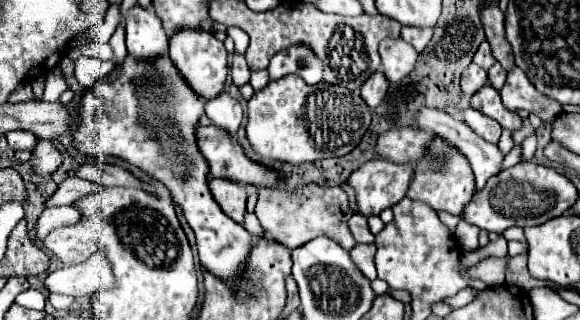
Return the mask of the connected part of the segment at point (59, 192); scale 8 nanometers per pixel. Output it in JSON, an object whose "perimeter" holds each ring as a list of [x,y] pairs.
{"perimeter":[[[68,177],[64,179],[58,189],[46,199],[46,207],[52,207],[52,205],[70,205],[72,201],[92,193],[92,191],[98,191],[100,187],[96,183],[90,183],[90,181],[84,181],[84,179],[78,179],[78,177]]]}

